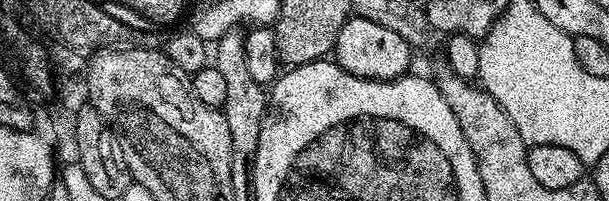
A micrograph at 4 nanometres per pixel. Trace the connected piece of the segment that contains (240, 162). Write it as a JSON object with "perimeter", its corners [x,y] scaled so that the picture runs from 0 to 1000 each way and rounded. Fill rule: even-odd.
{"perimeter":[[[389,139],[363,174],[363,194],[350,224],[350,333],[363,353],[369,388],[369,512],[365,547],[369,612],[376,612],[376,677],[383,692],[383,851],[389,871],[409,871],[415,851],[422,791],[422,706],[429,697],[429,612],[438,567],[442,498],[440,448],[429,418],[427,388],[409,373],[402,204],[401,149]]]}

